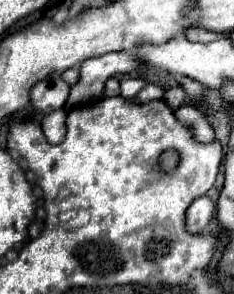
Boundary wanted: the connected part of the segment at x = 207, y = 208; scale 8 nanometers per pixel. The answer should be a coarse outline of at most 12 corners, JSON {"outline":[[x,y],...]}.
{"outline":[[200,196],[186,212],[190,232],[202,232],[212,220],[216,204]]}

